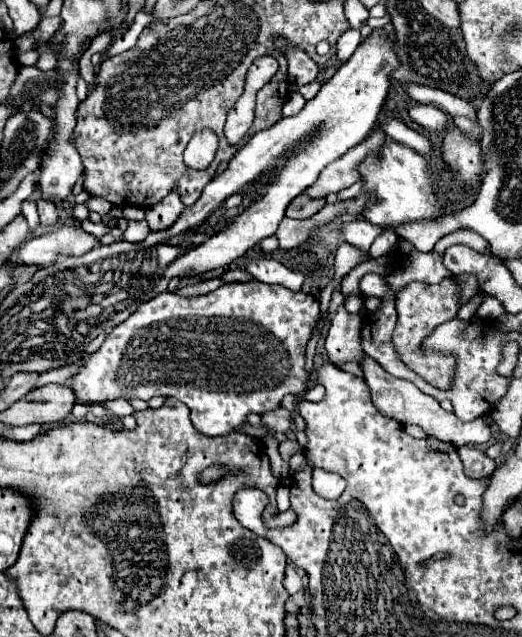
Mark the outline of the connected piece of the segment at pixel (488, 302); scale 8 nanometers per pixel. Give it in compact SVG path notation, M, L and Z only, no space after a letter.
M477 293L477 295L481 295L481 305L479 305L479 309L477 309L477 315L479 317L487 317L487 319L497 319L499 315L503 315L505 313L505 309L503 309L503 305L501 305L501 301L499 299L495 299L493 295L485 295L485 293Z

